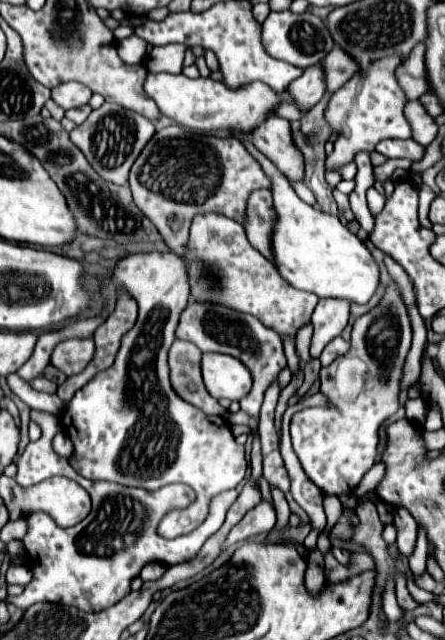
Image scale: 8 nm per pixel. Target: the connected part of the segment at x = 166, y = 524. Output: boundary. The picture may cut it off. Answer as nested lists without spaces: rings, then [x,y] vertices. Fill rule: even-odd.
[[[173,252],[131,254],[131,256],[123,258],[117,264],[109,284],[103,286],[103,298],[105,298],[106,306],[99,316],[76,318],[69,321],[67,326],[61,328],[59,332],[41,334],[31,358],[17,370],[17,374],[23,380],[31,380],[31,378],[43,375],[45,368],[50,363],[51,350],[55,348],[55,342],[59,342],[61,338],[91,336],[95,326],[99,326],[99,322],[104,322],[115,309],[116,285],[125,286],[131,292],[131,296],[137,300],[139,318],[137,318],[137,324],[123,336],[123,346],[121,346],[113,366],[99,372],[89,384],[85,384],[71,398],[71,402],[63,414],[61,428],[65,430],[65,434],[71,438],[71,442],[75,446],[75,452],[69,458],[69,462],[83,478],[89,478],[89,480],[109,480],[109,482],[119,482],[123,486],[137,486],[137,488],[147,488],[147,490],[157,490],[157,488],[173,484],[173,482],[181,482],[181,484],[191,486],[197,494],[195,502],[189,504],[187,508],[174,509],[167,513],[157,528],[159,536],[177,538],[177,536],[191,532],[195,526],[199,526],[199,522],[203,522],[203,518],[207,516],[207,506],[209,506],[211,496],[215,496],[223,490],[237,488],[237,484],[245,478],[245,470],[247,470],[243,446],[239,446],[235,442],[229,424],[223,420],[211,422],[199,408],[183,402],[171,390],[171,384],[169,384],[167,352],[175,340],[175,326],[179,322],[179,314],[187,306],[189,294],[191,294],[189,272],[187,272],[187,264],[183,262],[183,258],[179,258]]]

